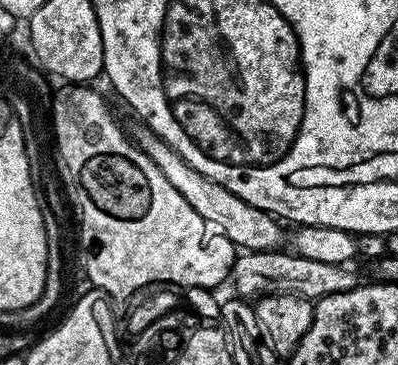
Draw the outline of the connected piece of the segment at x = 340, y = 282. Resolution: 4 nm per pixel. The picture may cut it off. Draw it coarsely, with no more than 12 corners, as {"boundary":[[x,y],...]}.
{"boundary":[[293,251],[243,252],[232,285],[242,299],[352,291],[346,265]]}

